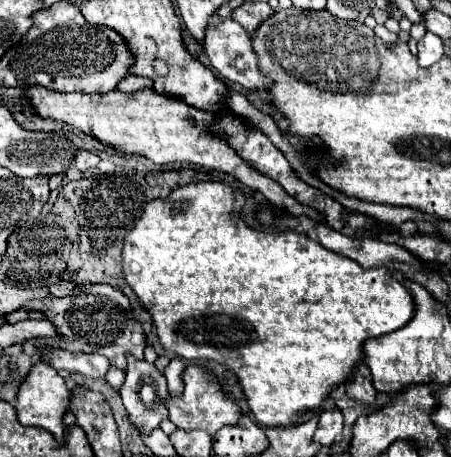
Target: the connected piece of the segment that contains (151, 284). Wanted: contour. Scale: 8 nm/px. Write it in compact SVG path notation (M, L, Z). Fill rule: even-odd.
M202 181L202 183L190 183L174 189L166 199L150 201L138 219L138 223L128 231L124 237L122 247L122 275L126 283L134 289L138 301L142 307L150 313L152 323L156 325L156 335L160 339L160 345L164 347L166 355L180 357L180 359L210 359L226 369L234 371L238 377L238 383L242 387L242 393L248 401L250 411L254 413L256 421L266 427L286 427L294 425L302 411L316 409L320 403L328 397L330 389L338 383L344 383L346 377L350 377L354 365L362 359L362 343L364 339L378 337L392 333L394 329L404 327L412 313L414 313L414 301L412 295L406 291L406 287L394 279L390 271L384 267L376 269L362 269L356 261L342 257L334 251L324 249L316 241L312 241L308 235L296 233L296 231L284 231L284 233L266 233L266 231L254 231L246 227L242 219L232 219L236 207L236 193L226 183L214 183L214 181Z

